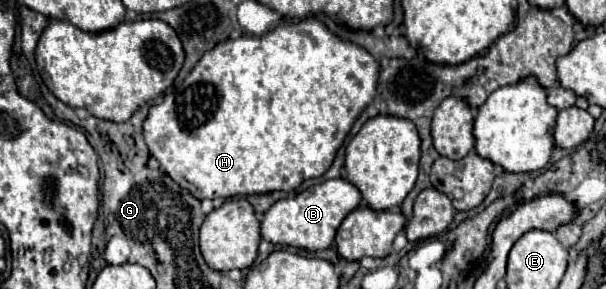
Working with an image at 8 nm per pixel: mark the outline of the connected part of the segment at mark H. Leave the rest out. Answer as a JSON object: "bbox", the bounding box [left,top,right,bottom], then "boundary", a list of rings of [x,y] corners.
{"bbox":[142,18,378,200],"boundary":[[[306,18],[298,24],[290,24],[290,26],[278,26],[270,32],[266,32],[264,36],[240,36],[236,40],[226,40],[216,44],[212,50],[208,50],[198,64],[194,66],[194,70],[186,76],[186,80],[182,82],[182,86],[176,90],[168,90],[162,98],[160,104],[154,104],[144,120],[142,126],[142,134],[146,140],[146,146],[150,150],[150,156],[154,156],[160,164],[160,168],[184,190],[188,190],[194,198],[204,200],[204,198],[232,198],[232,196],[258,196],[258,194],[266,194],[266,192],[292,192],[296,190],[304,180],[308,178],[318,178],[322,176],[338,148],[342,146],[344,138],[348,136],[354,120],[362,114],[362,110],[372,102],[374,94],[376,94],[376,82],[378,82],[378,62],[360,46],[350,44],[340,40],[338,36],[334,36],[332,32],[326,30],[326,26],[316,20],[316,18]]]}

